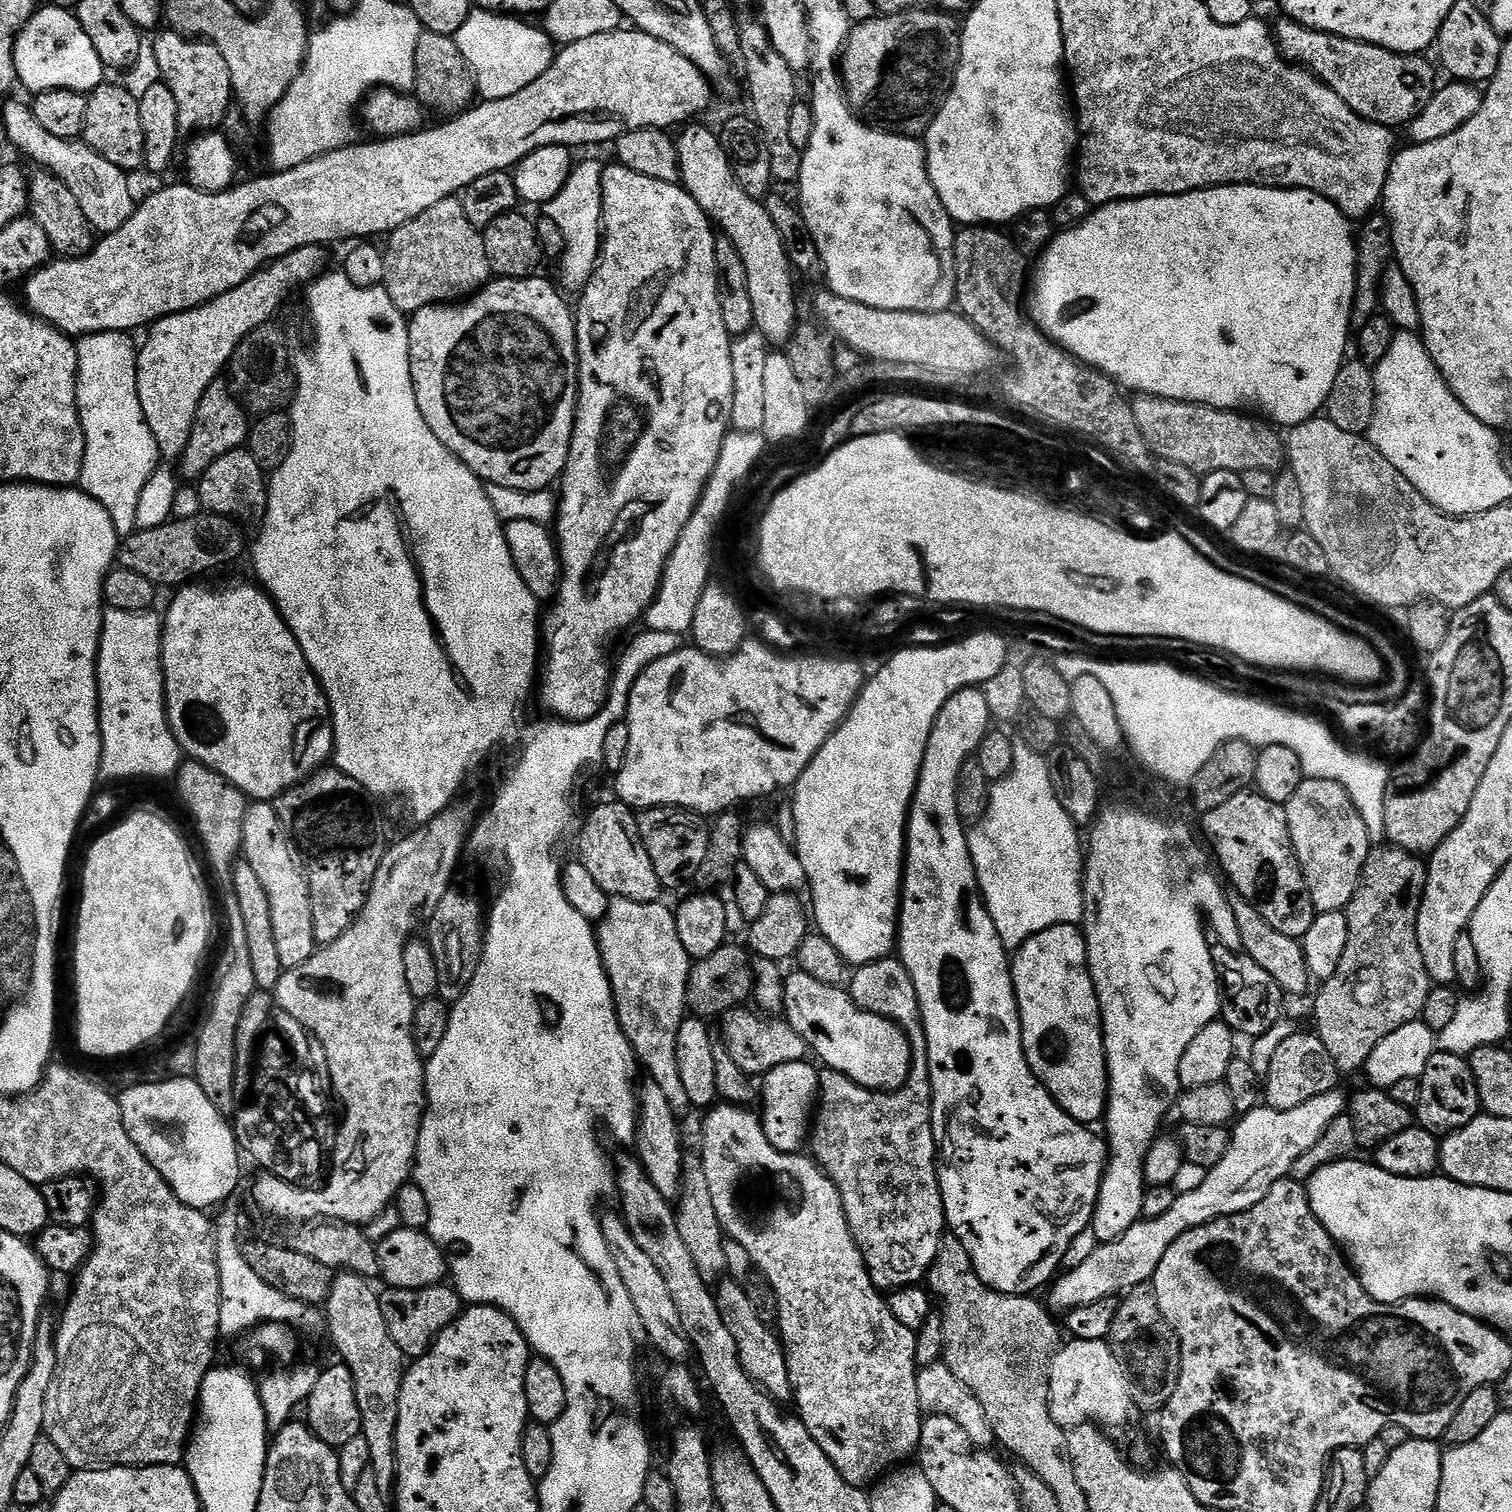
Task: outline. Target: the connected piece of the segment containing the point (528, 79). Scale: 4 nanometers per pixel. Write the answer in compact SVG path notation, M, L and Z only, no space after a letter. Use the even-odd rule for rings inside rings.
M476 8L469 11L462 26L453 33L453 40L472 69L484 100L501 100L518 94L552 65L555 43L545 29L530 24L516 16Z

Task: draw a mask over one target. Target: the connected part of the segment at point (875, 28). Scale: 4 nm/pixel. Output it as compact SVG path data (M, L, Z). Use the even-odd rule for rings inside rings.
M913 6L907 12L877 14L849 27L842 53L842 83L849 105L856 110L864 108L865 124L885 132L920 138L927 133L933 116L940 113L960 61L962 24L953 13L933 8Z

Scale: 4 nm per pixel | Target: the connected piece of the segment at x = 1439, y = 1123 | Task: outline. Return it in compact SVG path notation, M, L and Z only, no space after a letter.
M1437 1050L1430 1062L1426 1062L1426 1070L1419 1081L1420 1097L1414 1109L1414 1120L1419 1127L1433 1132L1436 1137L1448 1136L1481 1115L1478 1086L1465 1057Z

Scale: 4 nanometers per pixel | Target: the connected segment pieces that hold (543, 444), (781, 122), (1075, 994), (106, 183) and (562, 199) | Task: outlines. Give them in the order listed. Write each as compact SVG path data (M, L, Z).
M540 274L524 277L523 280L493 279L479 292L467 297L466 302L431 304L411 313L408 320L410 338L410 374L414 382L414 394L418 398L418 410L426 418L426 426L434 430L438 442L455 454L485 485L510 486L510 490L543 492L551 489L564 474L570 454L570 442L576 421L576 396L580 392L578 374L578 346L576 345L576 318L573 309L560 297L561 289L555 283L543 280Z
M753 18L740 24L740 41L744 59L742 75L748 79L748 96L752 99L750 116L760 131L760 137L766 142L766 150L770 150L772 179L795 185L802 170L802 149L790 142L790 110L798 102L797 73L793 72L786 58L782 58L782 54L774 50L768 32L759 19Z
M1074 924L1050 926L1015 949L1010 963L1030 1070L1070 1118L1085 1126L1095 1125L1095 1120L1103 1121L1108 1106L1108 1055L1104 1049L1104 1019L1088 973L1088 947L1083 931Z
M8 104L4 108L2 123L8 135L8 144L16 147L24 156L29 156L45 172L52 172L62 182L66 182L70 194L78 198L82 214L86 214L88 224L100 234L118 230L136 211L137 201L132 200L132 188L128 185L129 173L114 166L102 154L98 154L83 139L67 140L49 134L34 118L31 107L24 104Z
M584 160L573 167L566 186L546 206L546 214L562 230L564 254L559 257L560 280L565 289L582 290L592 280L602 243L602 176L604 168L596 160Z

